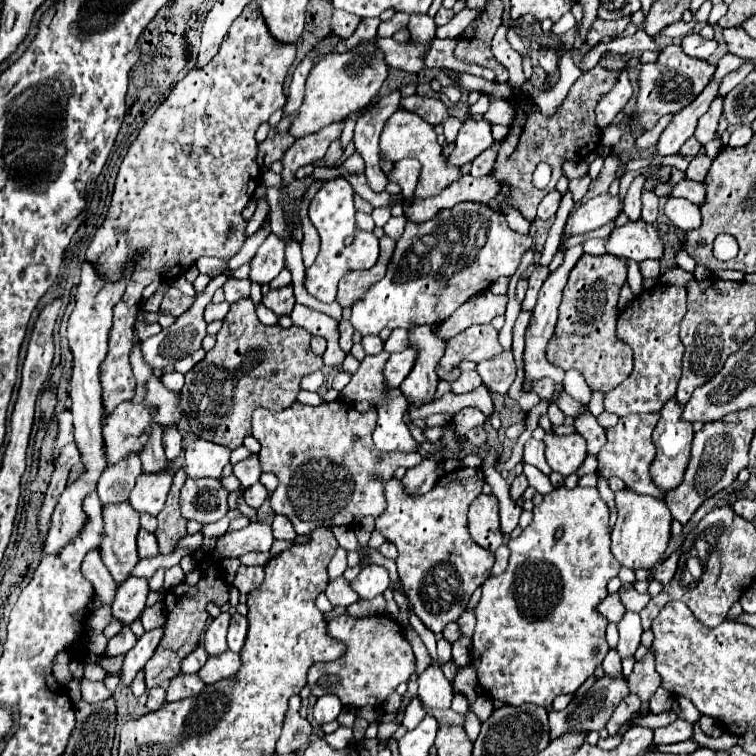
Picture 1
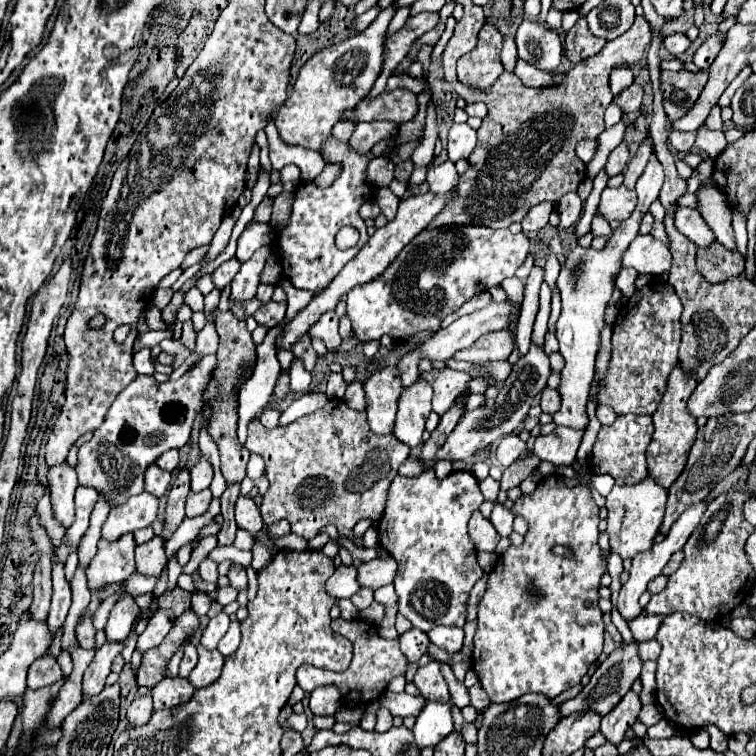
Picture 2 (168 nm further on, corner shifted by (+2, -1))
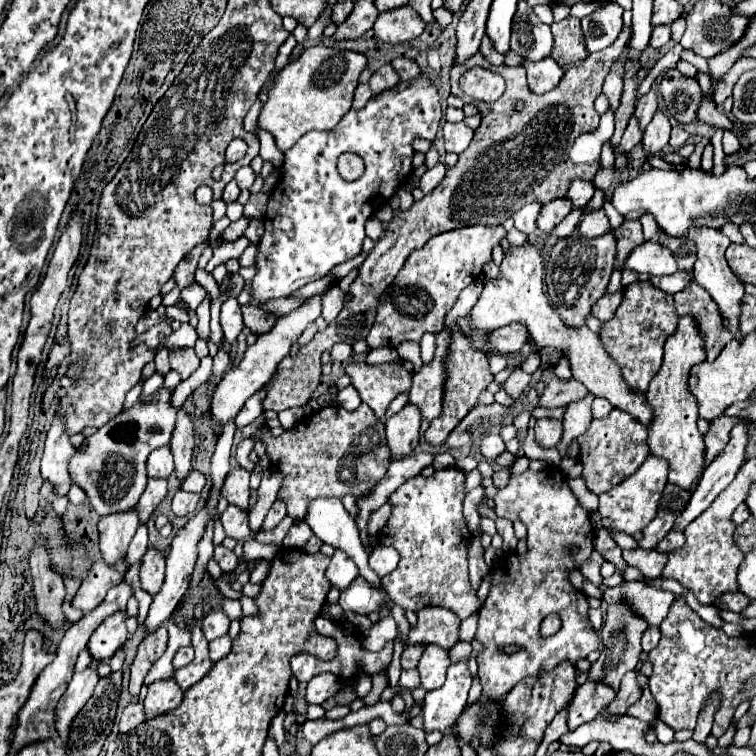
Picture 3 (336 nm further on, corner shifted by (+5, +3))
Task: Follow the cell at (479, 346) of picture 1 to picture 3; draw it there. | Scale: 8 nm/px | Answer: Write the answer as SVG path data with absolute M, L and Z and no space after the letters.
M510 324L508 328L498 328L486 336L486 350L492 354L512 354L518 352L528 340L528 330L522 324Z

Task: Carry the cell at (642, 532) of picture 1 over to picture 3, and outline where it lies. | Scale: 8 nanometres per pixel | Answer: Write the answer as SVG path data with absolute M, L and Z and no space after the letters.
M652 454L646 460L654 460L654 462L644 462L630 478L626 478L618 486L614 486L612 490L600 494L598 512L602 516L602 526L606 530L624 532L628 536L634 536L636 532L642 532L650 524L650 520L654 520L662 490L666 486L668 462L664 458L656 458Z

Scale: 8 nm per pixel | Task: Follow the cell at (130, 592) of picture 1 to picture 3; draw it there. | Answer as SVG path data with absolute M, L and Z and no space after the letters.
M118 610L108 616L92 634L88 642L88 650L94 658L112 658L112 654L126 642L126 612Z

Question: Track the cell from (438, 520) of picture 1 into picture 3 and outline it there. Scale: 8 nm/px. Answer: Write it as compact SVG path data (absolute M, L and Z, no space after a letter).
M444 468L436 470L432 476L414 476L412 480L406 480L400 488L396 488L388 502L392 506L390 518L386 526L380 532L380 544L392 546L400 554L398 568L390 572L388 576L382 578L382 588L390 596L390 600L404 610L420 612L428 606L440 606L450 612L454 612L460 620L466 620L470 614L478 610L478 600L476 594L470 588L468 580L468 544L470 544L470 534L466 534L462 528L466 526L466 520L462 516L462 502L466 498L466 474L456 468Z

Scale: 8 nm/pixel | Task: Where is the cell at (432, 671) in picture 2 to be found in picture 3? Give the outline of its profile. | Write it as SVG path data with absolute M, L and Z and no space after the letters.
M426 646L420 662L418 662L418 672L420 672L420 686L424 690L436 690L444 684L446 680L446 670L450 666L448 652L440 646Z

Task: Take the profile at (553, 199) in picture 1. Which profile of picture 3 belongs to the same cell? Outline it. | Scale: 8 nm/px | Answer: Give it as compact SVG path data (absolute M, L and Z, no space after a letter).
M526 204L524 208L520 208L520 212L516 212L514 216L514 226L526 234L532 234L538 226L536 226L536 218L540 216L540 210L542 210L542 204Z

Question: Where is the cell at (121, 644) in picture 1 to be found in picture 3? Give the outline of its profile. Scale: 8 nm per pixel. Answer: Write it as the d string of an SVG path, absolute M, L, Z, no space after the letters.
M92 660L92 664L86 670L76 672L56 706L56 728L64 742L68 738L68 724L74 720L76 712L80 712L80 708L88 702L88 698L92 696L96 684L100 680L100 676L98 676L100 662L102 660Z

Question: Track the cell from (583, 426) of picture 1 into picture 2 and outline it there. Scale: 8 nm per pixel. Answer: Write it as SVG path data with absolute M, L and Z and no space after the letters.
M653 154L643 170L643 174L637 180L637 208L635 212L621 222L617 230L613 230L611 238L607 240L603 250L593 250L593 248L581 248L577 246L567 254L565 264L561 266L557 286L561 292L561 316L557 320L557 340L559 340L559 352L565 360L565 366L561 370L561 384L559 384L559 394L563 398L561 410L553 414L553 422L557 426L569 426L569 428L579 428L585 430L589 418L585 412L587 400L589 400L589 390L593 382L593 370L595 370L595 356L601 346L599 332L605 324L605 308L611 300L613 294L613 278L621 270L621 256L631 244L631 240L637 236L639 224L643 214L649 210L651 202L659 198L659 190L663 186L663 166L659 164L657 156Z

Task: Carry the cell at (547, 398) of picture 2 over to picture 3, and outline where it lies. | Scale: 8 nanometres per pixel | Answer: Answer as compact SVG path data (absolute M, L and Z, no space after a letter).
M554 376L554 378L546 384L546 388L544 388L542 396L540 396L538 406L542 406L542 408L558 408L558 406L566 406L566 404L570 404L570 402L576 402L576 400L584 398L586 392L588 392L586 386L580 384L578 380L562 382L560 378Z

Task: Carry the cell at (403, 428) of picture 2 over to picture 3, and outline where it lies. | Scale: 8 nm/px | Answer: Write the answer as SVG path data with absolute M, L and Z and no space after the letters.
M406 404L398 414L386 420L386 440L388 448L392 448L392 456L408 456L414 452L418 444L418 430L420 430L420 408L414 404Z

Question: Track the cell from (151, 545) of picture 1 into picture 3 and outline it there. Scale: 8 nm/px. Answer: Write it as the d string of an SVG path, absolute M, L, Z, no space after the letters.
M148 548L140 560L140 582L148 594L156 594L164 580L164 556L156 548Z

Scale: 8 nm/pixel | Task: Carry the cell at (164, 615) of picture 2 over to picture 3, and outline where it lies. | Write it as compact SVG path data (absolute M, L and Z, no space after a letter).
M202 508L192 520L188 520L188 524L172 538L172 550L170 550L170 556L166 560L166 578L164 578L164 584L160 588L160 592L154 596L152 604L150 604L150 612L148 612L148 618L146 618L146 632L156 632L160 628L160 624L172 616L176 604L180 602L180 598L184 596L188 584L190 584L190 576L192 576L192 570L194 570L194 562L198 558L198 542L204 534L204 526L206 526L206 520L208 520L208 514L206 514L206 508Z

